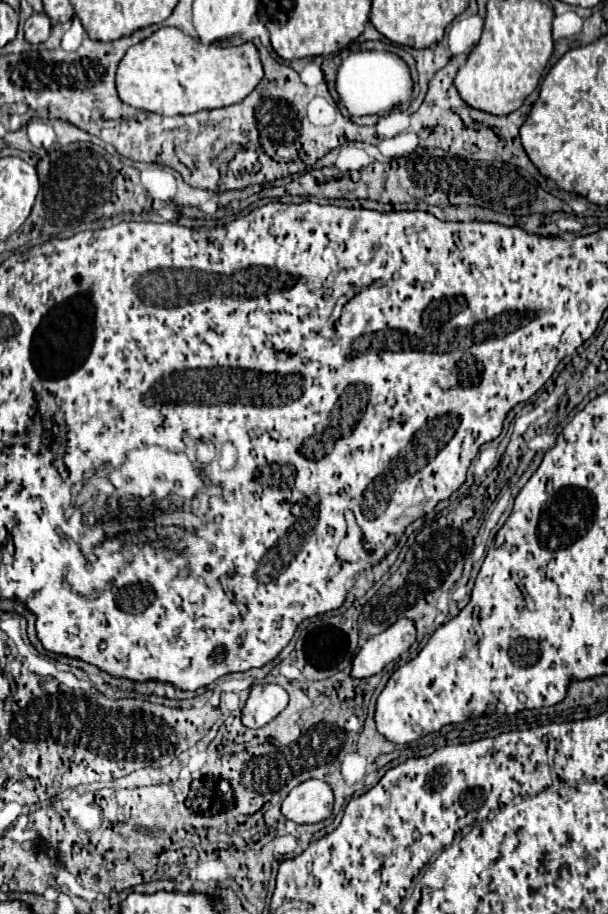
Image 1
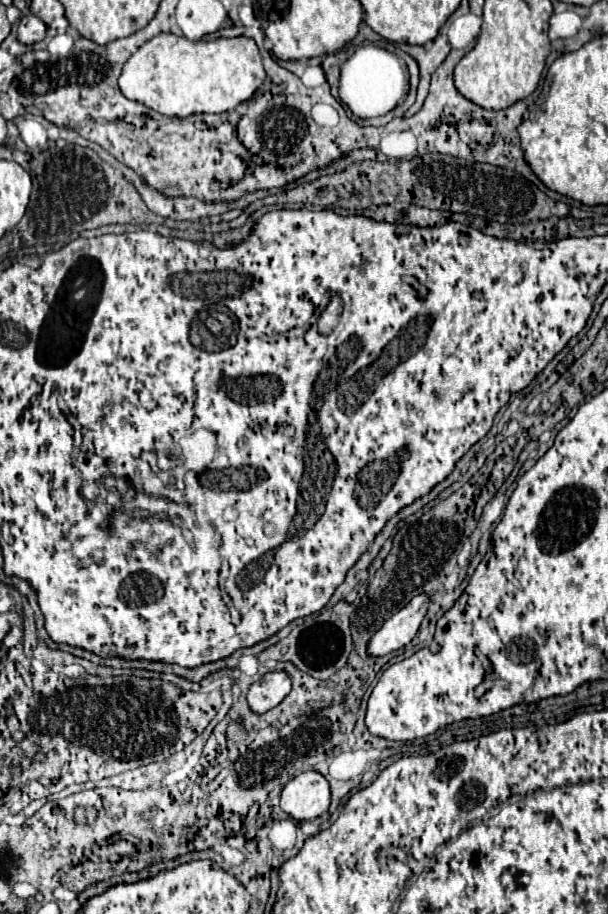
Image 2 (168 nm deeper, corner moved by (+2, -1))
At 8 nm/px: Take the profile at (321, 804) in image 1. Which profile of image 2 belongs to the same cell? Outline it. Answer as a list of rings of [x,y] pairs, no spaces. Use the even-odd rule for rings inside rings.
[[[304,772],[290,780],[280,798],[280,808],[294,820],[314,820],[330,808],[328,780],[318,772]]]

